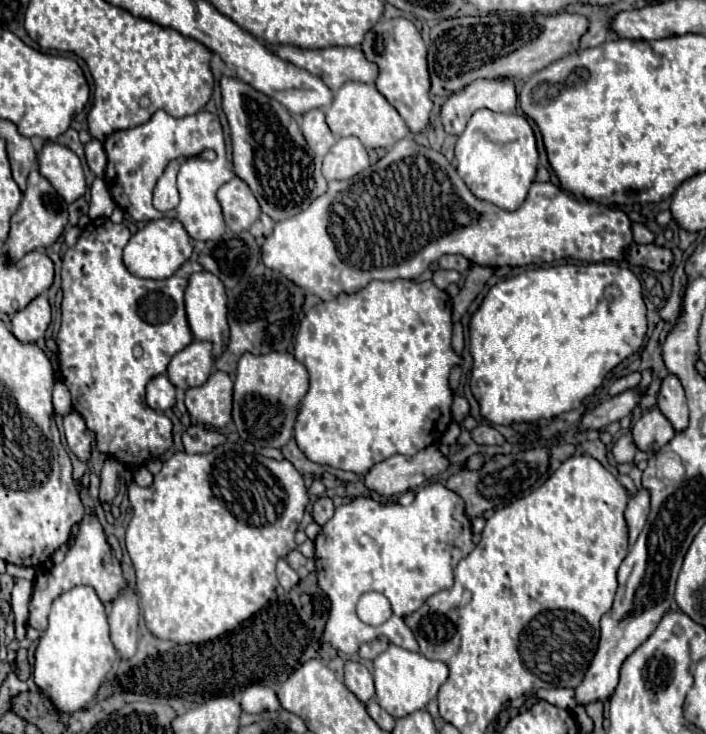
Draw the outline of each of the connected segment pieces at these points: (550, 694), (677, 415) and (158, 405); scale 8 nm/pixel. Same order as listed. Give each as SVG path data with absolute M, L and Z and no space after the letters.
M552 688L552 690L538 690L536 692L538 698L544 698L548 702L552 702L554 706L566 708L566 710L574 710L576 706L576 694L572 688Z
M668 374L662 380L660 392L658 392L658 408L672 422L676 432L680 432L680 430L684 430L684 426L688 426L688 406L686 406L684 388L682 388L678 376Z
M166 374L152 378L146 386L146 402L152 410L168 410L176 402L176 388Z

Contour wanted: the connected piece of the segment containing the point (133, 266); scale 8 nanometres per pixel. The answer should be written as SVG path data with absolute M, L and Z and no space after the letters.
M170 218L148 222L128 240L124 248L126 268L138 278L154 278L154 280L170 278L190 256L192 256L192 240L188 238L188 232L184 230L184 226L180 226L180 222Z

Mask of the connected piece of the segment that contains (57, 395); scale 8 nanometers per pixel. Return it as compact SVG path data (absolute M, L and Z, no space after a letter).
M56 382L54 386L54 394L52 394L52 400L54 400L54 410L64 418L66 414L72 412L72 402L70 402L70 392L68 388L62 384L62 382Z

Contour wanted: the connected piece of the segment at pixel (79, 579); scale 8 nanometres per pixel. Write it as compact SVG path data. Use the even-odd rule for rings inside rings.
M90 514L80 522L76 542L68 550L66 558L60 564L54 564L48 572L34 578L34 592L32 592L32 600L30 600L28 626L36 628L38 632L44 632L48 626L48 612L50 612L54 598L58 598L64 590L70 590L72 586L80 586L80 584L92 586L98 592L98 596L102 598L102 602L112 602L112 598L116 598L116 594L120 594L120 590L126 584L120 562L112 554L112 548L106 540L102 524L98 522L96 516L90 516Z

